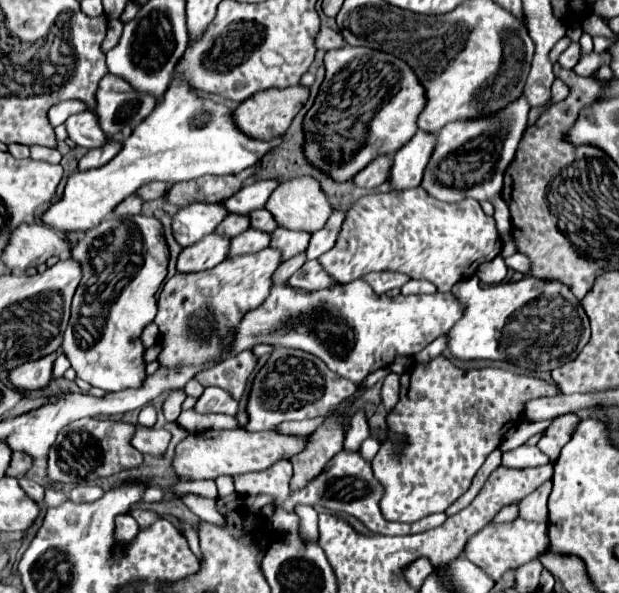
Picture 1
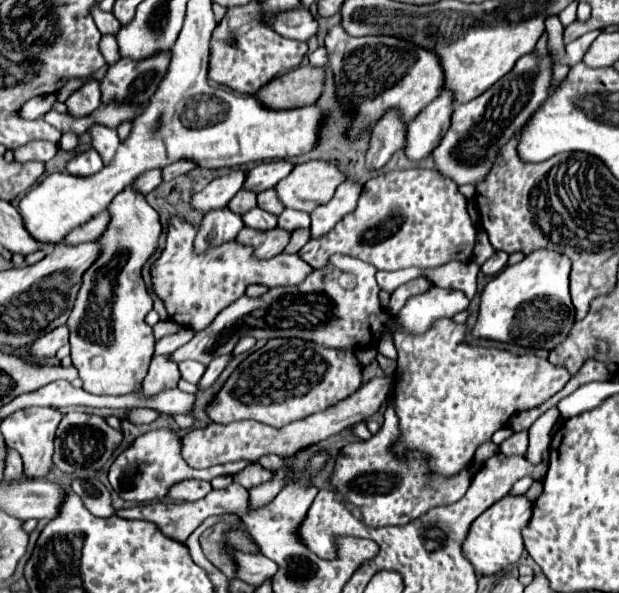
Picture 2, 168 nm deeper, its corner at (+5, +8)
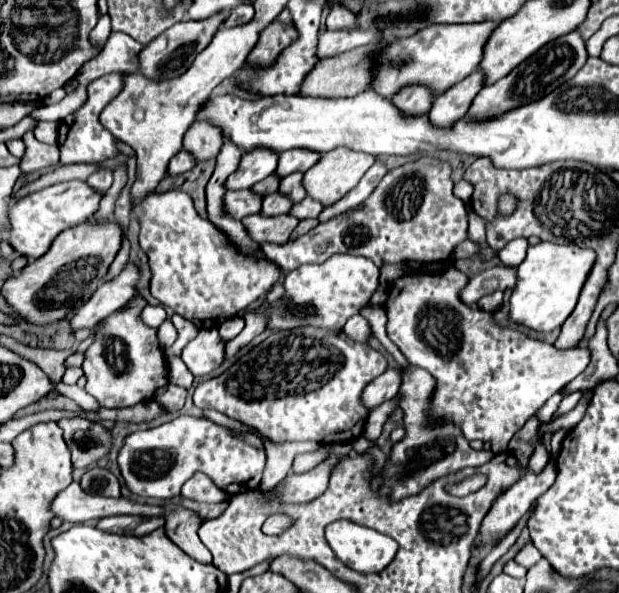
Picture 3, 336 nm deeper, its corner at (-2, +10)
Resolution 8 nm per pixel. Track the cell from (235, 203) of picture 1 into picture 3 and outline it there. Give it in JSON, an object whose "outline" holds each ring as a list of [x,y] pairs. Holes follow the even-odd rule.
{"outline":[[[290,149],[290,151],[282,151],[276,173],[280,173],[280,177],[286,177],[288,173],[294,173],[294,171],[302,171],[304,173],[312,165],[316,165],[318,159],[320,159],[320,153],[310,151],[310,149]]]}

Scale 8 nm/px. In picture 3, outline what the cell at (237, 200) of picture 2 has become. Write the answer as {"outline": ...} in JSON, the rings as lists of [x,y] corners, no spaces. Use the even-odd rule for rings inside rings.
{"outline":[[[268,175],[264,181],[256,183],[256,185],[252,187],[252,191],[254,191],[254,193],[260,193],[260,195],[266,195],[266,193],[274,193],[274,191],[278,189],[278,185],[280,185],[280,177]]]}

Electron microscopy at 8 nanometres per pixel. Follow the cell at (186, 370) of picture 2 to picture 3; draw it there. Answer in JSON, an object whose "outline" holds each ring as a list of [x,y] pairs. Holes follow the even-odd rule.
{"outline":[[[216,327],[214,329],[200,329],[196,339],[192,339],[182,349],[180,357],[194,377],[204,377],[222,365],[224,345],[226,345],[226,341],[220,339]]]}

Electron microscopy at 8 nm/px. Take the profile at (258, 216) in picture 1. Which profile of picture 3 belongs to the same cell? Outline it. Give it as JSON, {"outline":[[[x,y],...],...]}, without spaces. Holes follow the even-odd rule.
{"outline":[[[290,173],[288,177],[284,177],[280,181],[280,193],[292,197],[292,201],[302,201],[306,197],[306,189],[302,185],[302,177],[304,173]]]}

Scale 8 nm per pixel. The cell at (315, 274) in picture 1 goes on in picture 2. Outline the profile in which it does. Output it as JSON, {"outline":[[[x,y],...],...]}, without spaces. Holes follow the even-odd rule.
{"outline":[[[173,217],[169,221],[167,245],[151,267],[155,293],[163,299],[169,317],[179,325],[185,325],[187,329],[199,331],[201,327],[207,327],[215,319],[215,315],[229,303],[237,301],[245,293],[245,287],[251,283],[261,283],[267,287],[295,285],[303,283],[307,275],[313,273],[309,263],[305,263],[299,255],[281,253],[273,259],[257,259],[249,247],[241,247],[235,241],[195,255],[195,233],[197,227],[191,227],[183,219]]]}

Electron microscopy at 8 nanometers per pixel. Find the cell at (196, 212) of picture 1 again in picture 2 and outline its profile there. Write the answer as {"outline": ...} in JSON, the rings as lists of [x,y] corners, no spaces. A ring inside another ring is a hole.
{"outline":[[[233,171],[229,175],[213,179],[203,191],[191,197],[191,207],[201,215],[215,209],[223,209],[231,201],[231,197],[241,189],[243,179],[245,179],[243,171]]]}

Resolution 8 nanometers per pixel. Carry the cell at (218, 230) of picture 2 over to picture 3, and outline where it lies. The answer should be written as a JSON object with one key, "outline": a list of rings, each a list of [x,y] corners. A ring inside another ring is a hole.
{"outline":[[[252,189],[228,191],[224,195],[224,209],[228,211],[230,217],[244,219],[246,215],[260,213],[260,209],[262,209],[262,195],[254,193]]]}

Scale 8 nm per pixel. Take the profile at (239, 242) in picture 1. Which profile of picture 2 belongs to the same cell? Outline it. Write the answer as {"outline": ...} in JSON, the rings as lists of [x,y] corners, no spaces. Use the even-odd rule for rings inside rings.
{"outline":[[[255,207],[253,211],[243,215],[243,223],[249,229],[257,229],[257,231],[269,231],[273,227],[277,227],[277,217],[269,215],[267,211],[261,211],[259,207]]]}

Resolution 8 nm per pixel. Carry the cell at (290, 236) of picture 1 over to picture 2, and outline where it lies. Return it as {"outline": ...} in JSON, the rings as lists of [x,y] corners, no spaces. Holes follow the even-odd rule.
{"outline":[[[285,209],[281,215],[279,215],[279,229],[285,229],[285,231],[295,231],[295,229],[309,229],[309,215],[301,213],[301,211],[293,211],[293,209]]]}

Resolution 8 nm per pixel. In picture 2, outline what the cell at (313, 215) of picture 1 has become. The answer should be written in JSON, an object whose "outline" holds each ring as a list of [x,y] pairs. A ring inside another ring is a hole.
{"outline":[[[307,161],[295,165],[293,171],[275,185],[279,201],[297,211],[313,213],[319,205],[327,203],[345,175],[329,161]]]}

